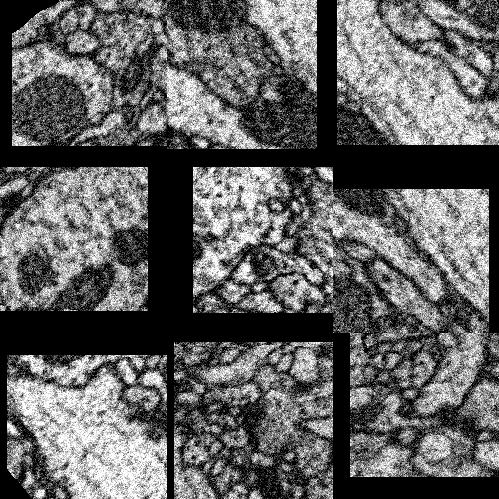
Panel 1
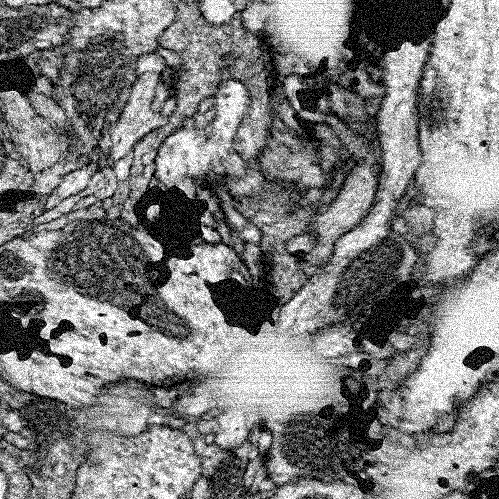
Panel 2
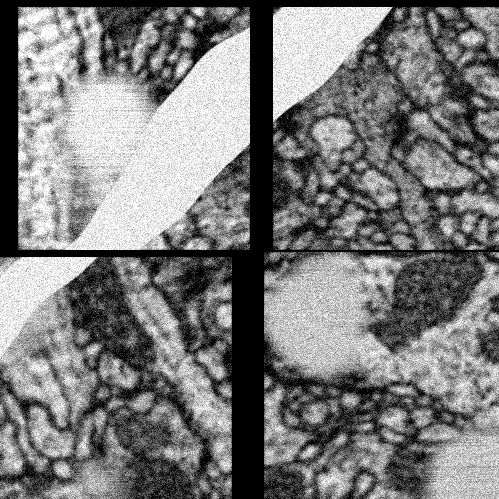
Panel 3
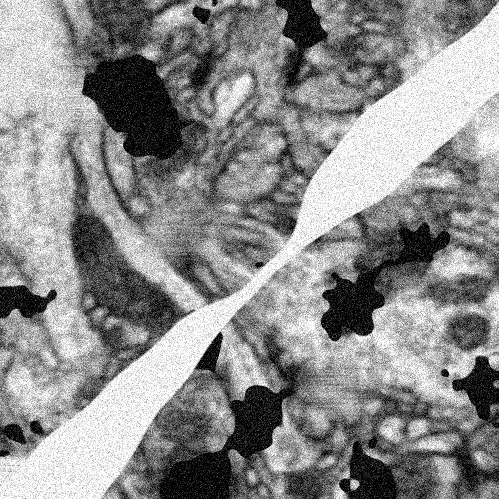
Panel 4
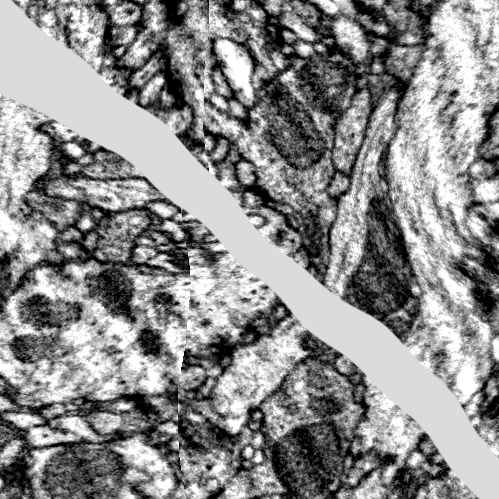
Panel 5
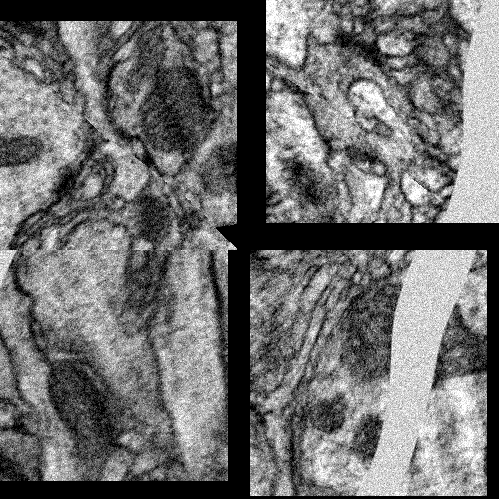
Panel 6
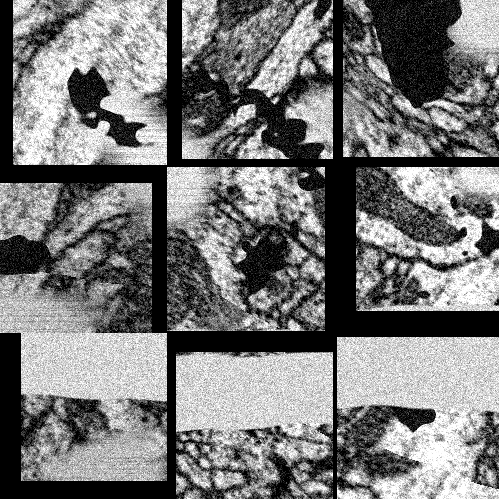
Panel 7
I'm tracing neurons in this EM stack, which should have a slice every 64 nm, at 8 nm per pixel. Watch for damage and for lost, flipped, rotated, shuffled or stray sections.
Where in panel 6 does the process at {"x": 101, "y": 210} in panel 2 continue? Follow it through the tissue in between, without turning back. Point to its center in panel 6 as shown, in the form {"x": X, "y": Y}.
{"x": 331, "y": 323}

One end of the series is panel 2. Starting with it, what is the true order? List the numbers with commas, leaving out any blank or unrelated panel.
2, 6, 3, 4, 5, 1, 7

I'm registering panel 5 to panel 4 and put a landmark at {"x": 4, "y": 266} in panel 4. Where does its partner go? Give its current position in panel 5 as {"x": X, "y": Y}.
{"x": 470, "y": 246}

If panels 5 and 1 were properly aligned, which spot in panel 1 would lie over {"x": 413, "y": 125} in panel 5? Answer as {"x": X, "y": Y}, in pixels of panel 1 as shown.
{"x": 467, "y": 269}

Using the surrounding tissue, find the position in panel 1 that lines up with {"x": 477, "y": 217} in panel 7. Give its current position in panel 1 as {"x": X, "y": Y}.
{"x": 39, "y": 288}

